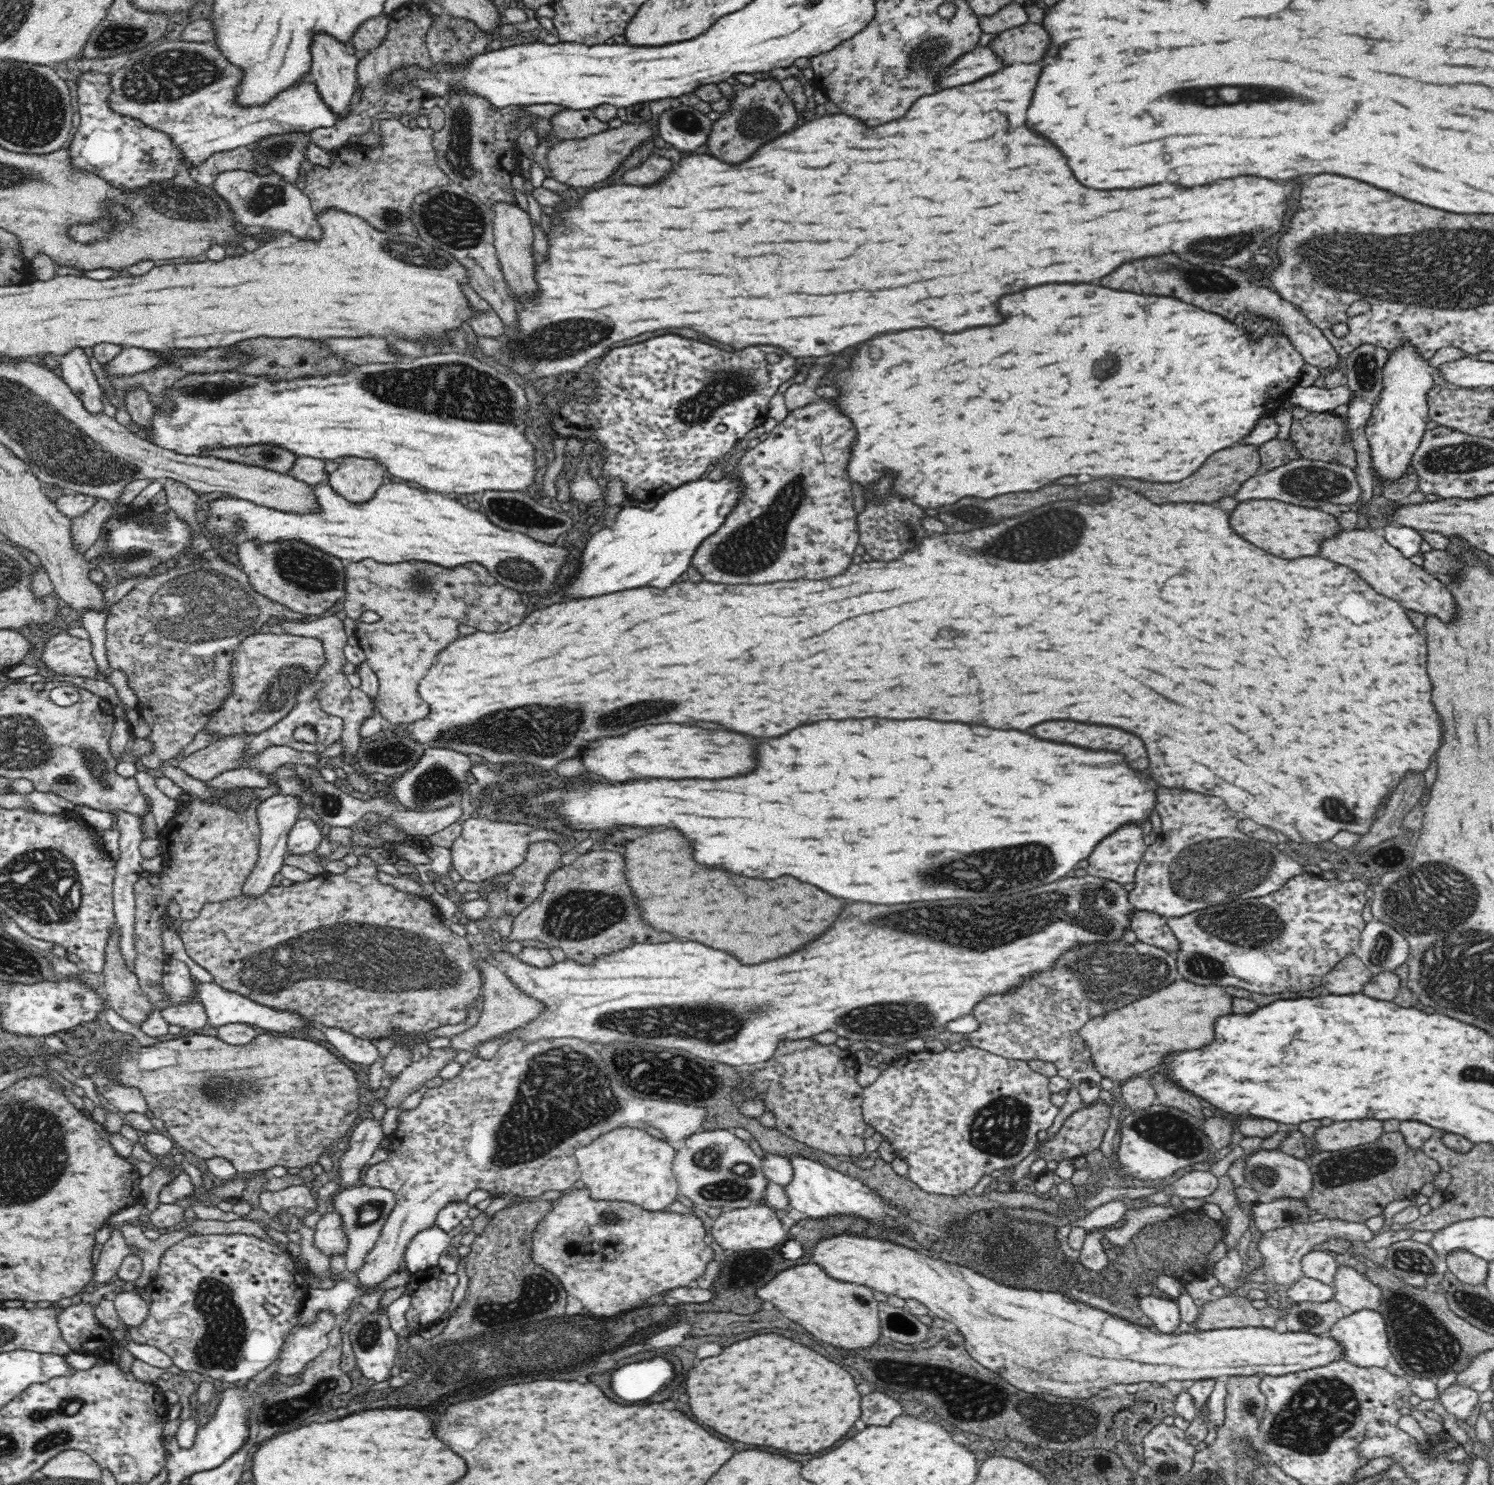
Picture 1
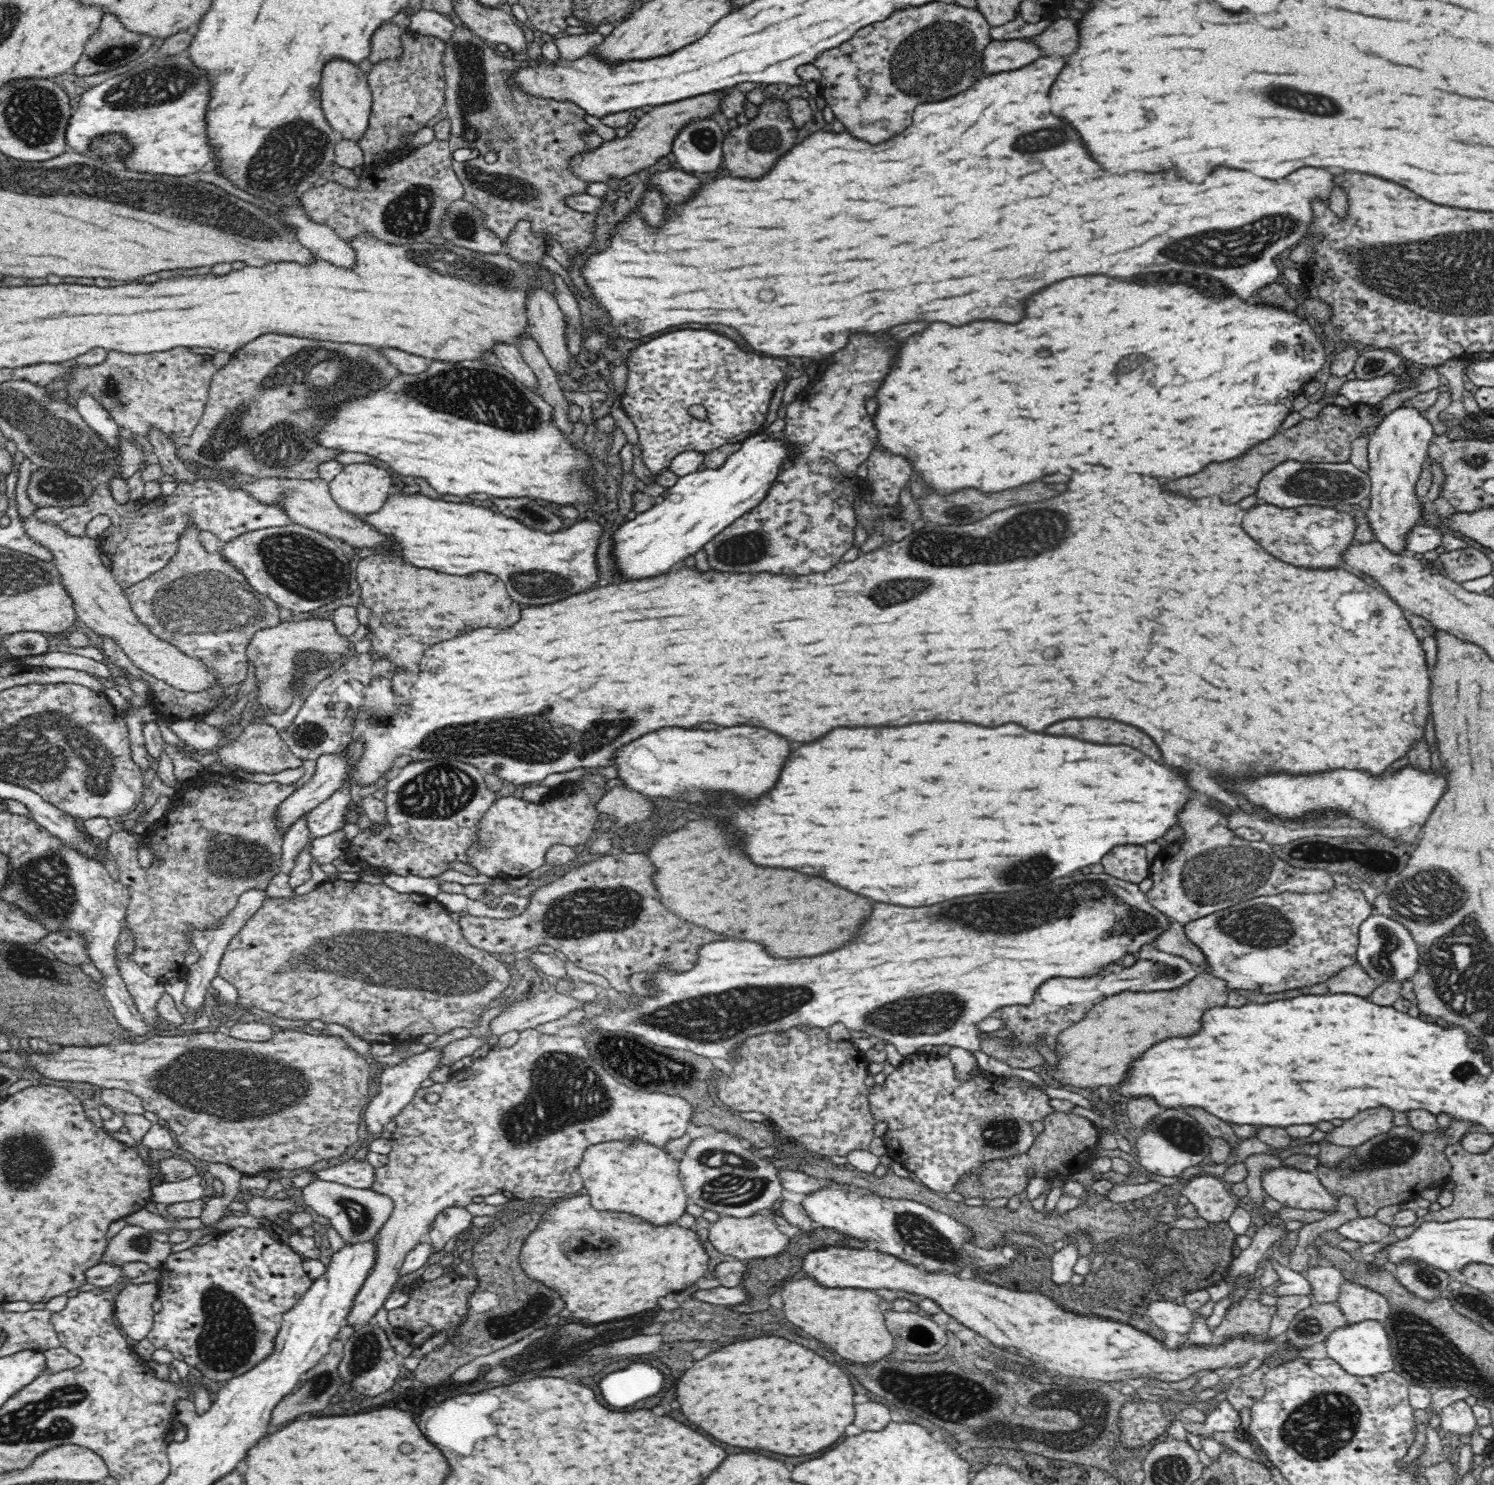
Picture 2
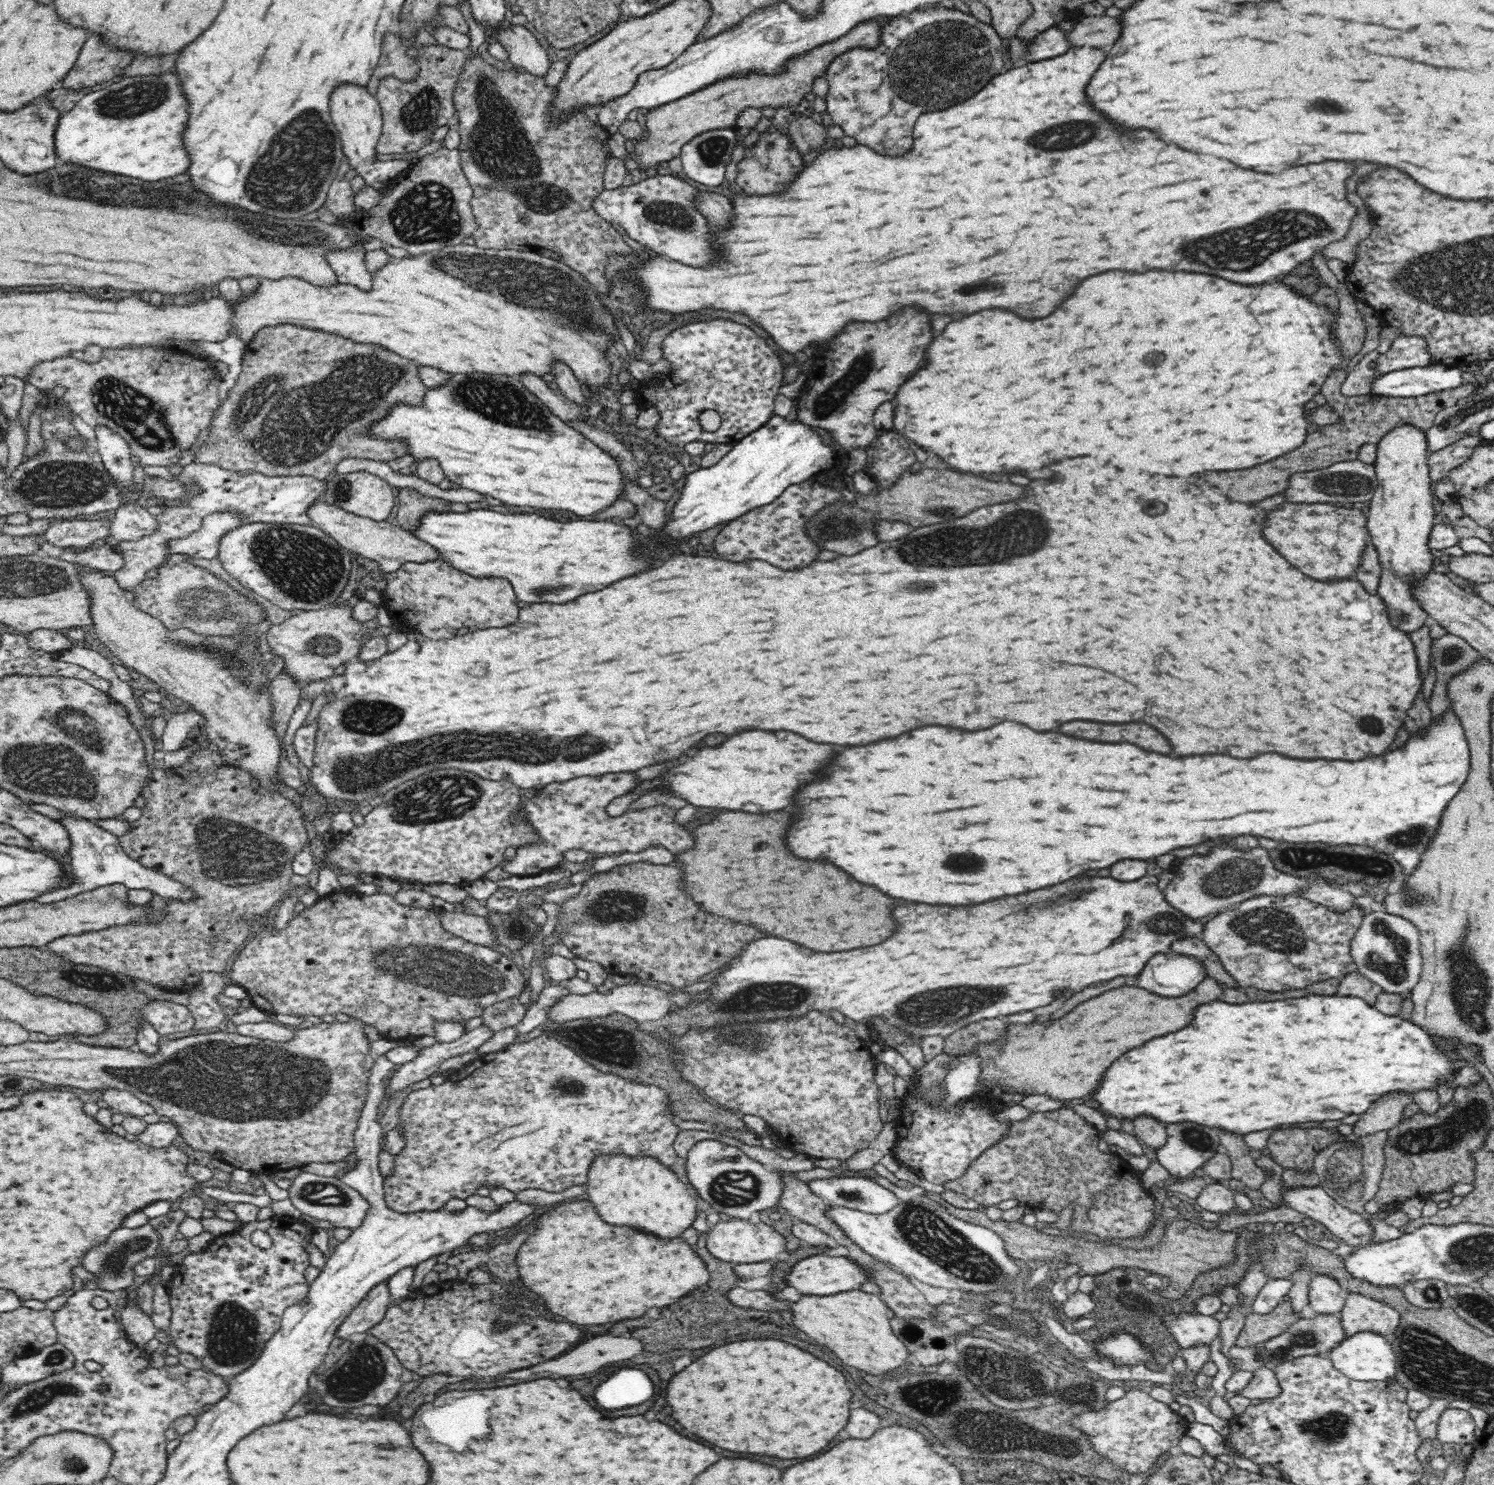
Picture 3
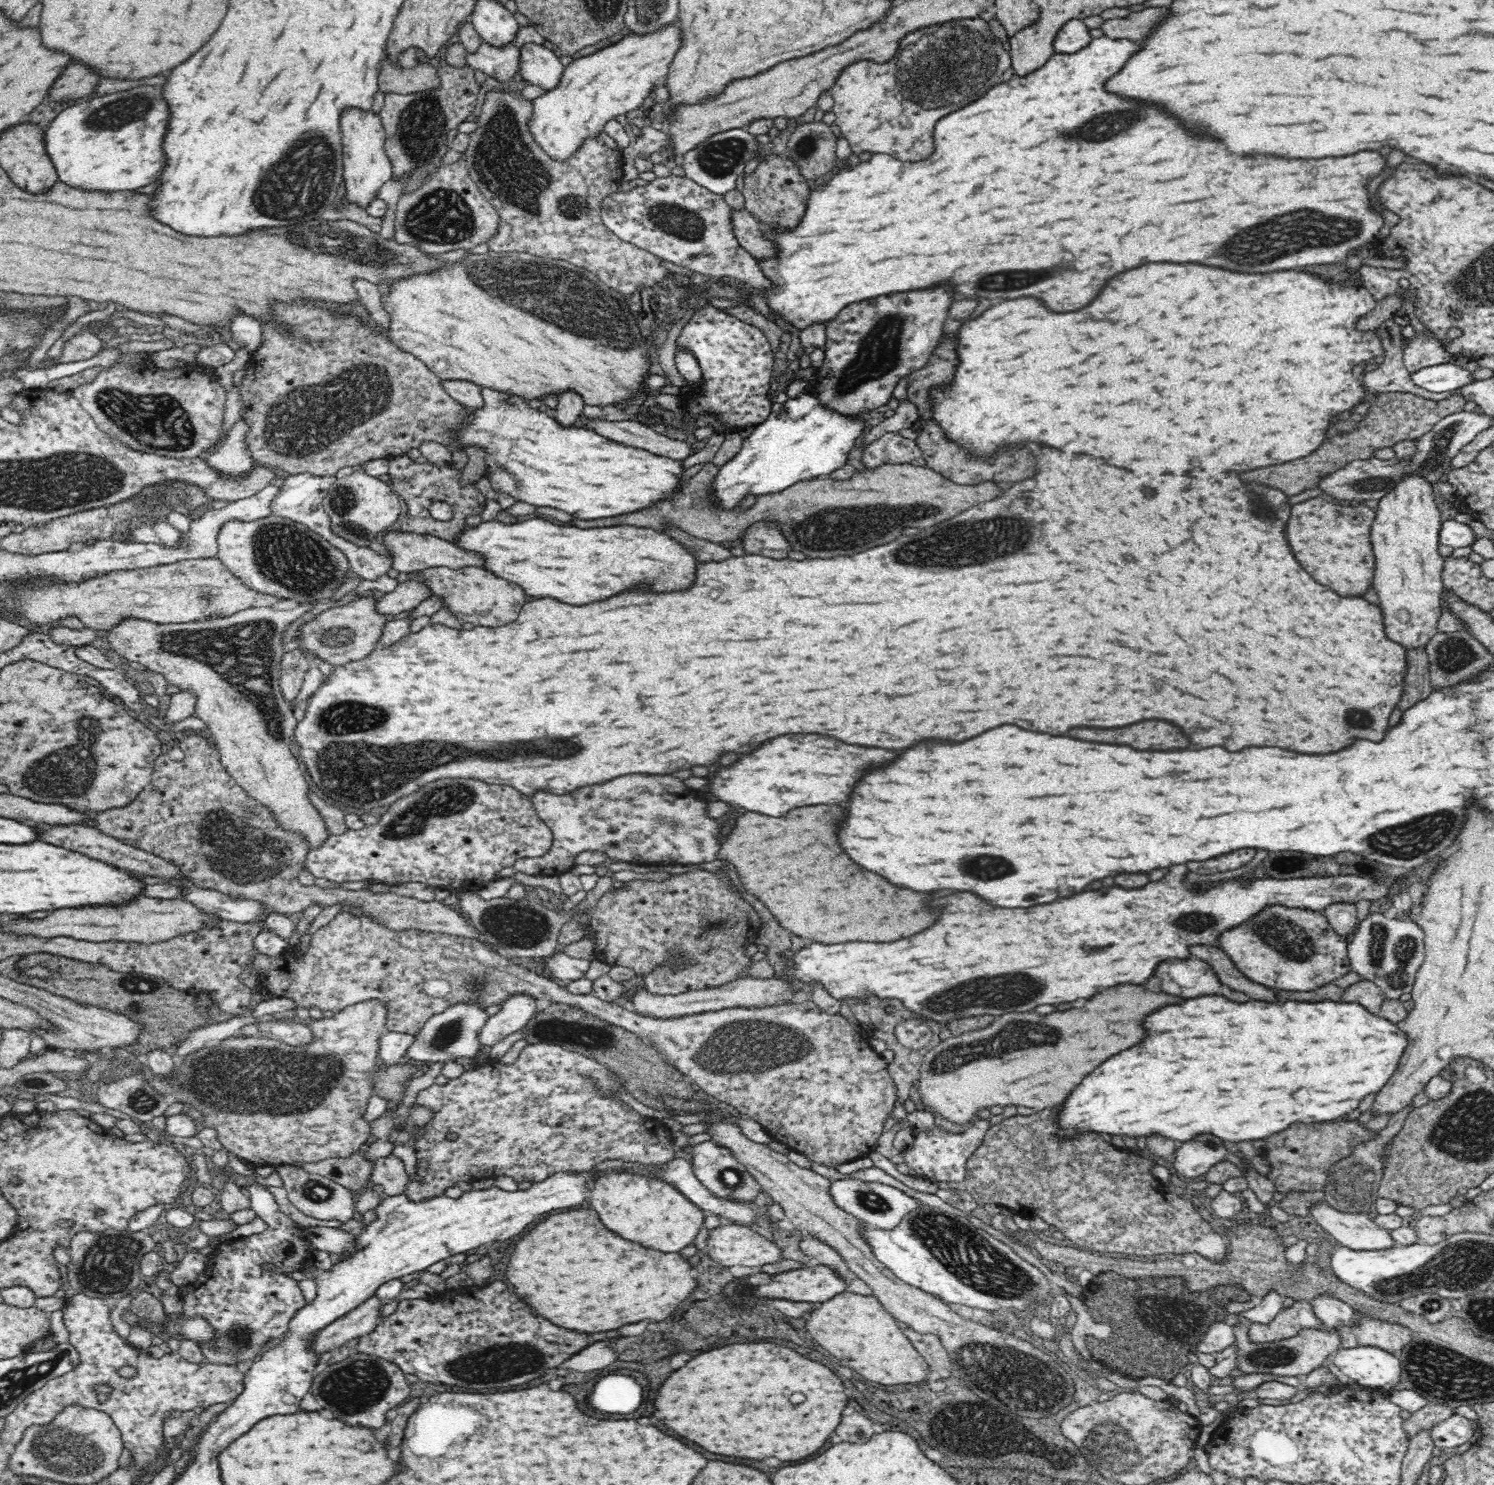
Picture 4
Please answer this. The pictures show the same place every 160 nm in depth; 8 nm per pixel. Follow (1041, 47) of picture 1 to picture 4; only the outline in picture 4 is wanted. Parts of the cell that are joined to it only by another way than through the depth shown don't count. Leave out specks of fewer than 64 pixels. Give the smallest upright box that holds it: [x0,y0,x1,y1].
[1096,8,1168,42]

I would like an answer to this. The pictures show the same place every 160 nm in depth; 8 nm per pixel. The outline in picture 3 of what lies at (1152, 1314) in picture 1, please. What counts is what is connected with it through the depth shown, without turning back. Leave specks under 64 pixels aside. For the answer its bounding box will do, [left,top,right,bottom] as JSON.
[1162,1312,1219,1349]

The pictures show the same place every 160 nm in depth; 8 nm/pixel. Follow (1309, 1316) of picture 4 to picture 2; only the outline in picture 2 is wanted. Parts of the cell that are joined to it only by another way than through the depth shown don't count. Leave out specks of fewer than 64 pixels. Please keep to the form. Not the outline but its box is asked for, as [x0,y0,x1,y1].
[1210,1298,1274,1340]

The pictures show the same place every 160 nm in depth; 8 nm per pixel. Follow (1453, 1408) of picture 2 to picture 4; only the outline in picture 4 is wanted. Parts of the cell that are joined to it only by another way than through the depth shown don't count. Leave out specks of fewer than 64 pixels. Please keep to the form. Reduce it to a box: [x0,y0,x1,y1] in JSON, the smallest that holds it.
[1431,1413,1477,1450]

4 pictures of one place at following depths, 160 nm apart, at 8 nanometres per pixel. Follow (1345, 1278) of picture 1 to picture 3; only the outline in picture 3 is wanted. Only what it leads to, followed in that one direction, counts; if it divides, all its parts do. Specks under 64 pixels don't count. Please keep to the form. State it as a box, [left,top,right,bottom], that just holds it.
[1337,1291,1400,1337]

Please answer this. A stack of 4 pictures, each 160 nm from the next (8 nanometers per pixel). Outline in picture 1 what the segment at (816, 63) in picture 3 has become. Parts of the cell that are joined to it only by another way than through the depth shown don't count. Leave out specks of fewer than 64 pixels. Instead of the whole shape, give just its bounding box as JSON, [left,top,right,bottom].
[546,123,657,188]

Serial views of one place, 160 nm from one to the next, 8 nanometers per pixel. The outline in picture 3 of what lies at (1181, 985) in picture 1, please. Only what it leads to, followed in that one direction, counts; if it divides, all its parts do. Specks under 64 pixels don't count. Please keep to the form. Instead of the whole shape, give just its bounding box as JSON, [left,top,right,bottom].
[972,976,1222,1101]

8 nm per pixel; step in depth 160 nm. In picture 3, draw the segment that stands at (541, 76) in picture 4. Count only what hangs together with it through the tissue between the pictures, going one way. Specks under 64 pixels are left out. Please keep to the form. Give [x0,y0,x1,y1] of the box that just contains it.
[485,22,551,76]

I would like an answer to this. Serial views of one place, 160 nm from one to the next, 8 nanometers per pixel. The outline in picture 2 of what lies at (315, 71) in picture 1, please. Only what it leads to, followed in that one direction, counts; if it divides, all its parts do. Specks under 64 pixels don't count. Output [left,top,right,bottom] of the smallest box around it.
[320,58,372,140]

